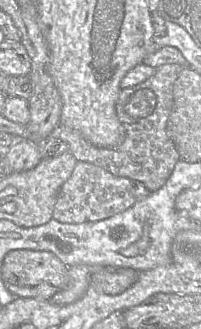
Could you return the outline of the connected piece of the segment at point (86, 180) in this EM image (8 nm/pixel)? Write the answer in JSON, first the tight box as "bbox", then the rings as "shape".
{"bbox":[53,161,150,224],"shape":[[[78,161],[57,194],[53,218],[67,224],[101,221],[124,212],[150,193],[141,182],[118,177],[94,164]]]}

